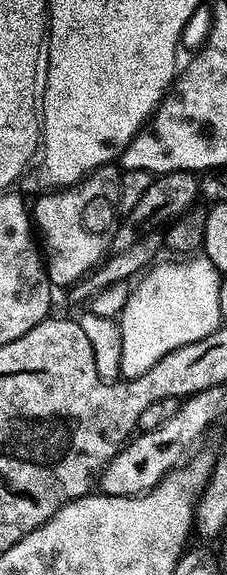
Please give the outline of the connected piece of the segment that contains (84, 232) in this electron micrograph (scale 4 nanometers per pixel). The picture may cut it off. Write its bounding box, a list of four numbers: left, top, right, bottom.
[31,166,121,286]

